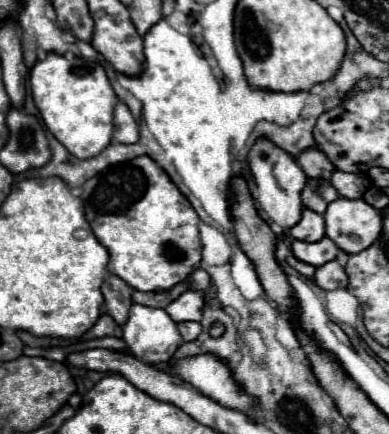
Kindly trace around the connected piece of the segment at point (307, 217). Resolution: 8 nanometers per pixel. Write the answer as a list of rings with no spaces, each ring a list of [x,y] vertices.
[[[308,208],[302,212],[302,220],[290,230],[292,238],[302,240],[302,242],[320,242],[326,236],[326,226],[324,218]]]

